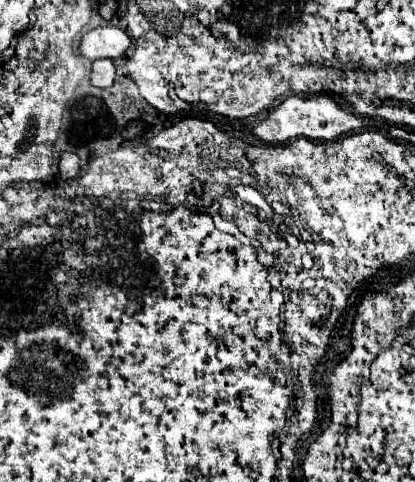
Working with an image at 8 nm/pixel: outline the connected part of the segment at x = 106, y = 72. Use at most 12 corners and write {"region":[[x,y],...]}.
{"region":[[112,60],[92,64],[92,86],[108,88],[114,82]]}

